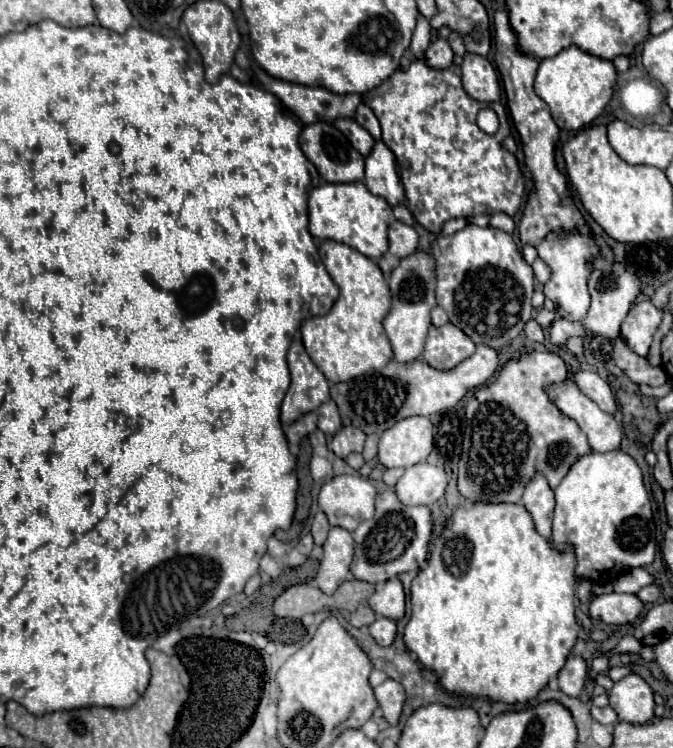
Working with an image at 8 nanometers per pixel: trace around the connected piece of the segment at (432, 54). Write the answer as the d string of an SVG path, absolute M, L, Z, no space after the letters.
M436 39L430 43L426 51L426 61L428 65L436 65L436 69L444 69L444 65L452 65L454 61L454 51L448 45L448 39Z

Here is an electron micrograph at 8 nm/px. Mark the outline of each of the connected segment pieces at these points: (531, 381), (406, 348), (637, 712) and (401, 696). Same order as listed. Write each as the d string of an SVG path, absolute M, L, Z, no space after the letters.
M532 351L520 355L520 359L508 361L498 373L492 385L480 387L474 391L470 401L466 403L466 431L464 431L464 453L458 463L458 491L468 501L492 501L492 503L518 503L524 487L532 479L532 473L540 471L548 477L552 489L564 479L576 457L590 453L590 445L586 433L560 413L556 405L550 401L546 387L556 381L564 381L568 377L564 361L548 351Z
M416 251L408 257L402 257L398 267L390 275L392 291L392 309L384 319L386 335L394 349L394 359L400 363L414 361L422 355L428 329L432 325L430 311L436 307L436 261L426 251Z
M628 675L614 683L610 707L622 721L642 725L654 717L654 693L640 675Z
M388 679L382 685L378 685L374 689L374 693L376 693L376 699L378 699L382 711L384 711L384 719L390 725L398 725L398 719L400 719L402 707L404 707L404 699L406 699L404 687L398 681Z

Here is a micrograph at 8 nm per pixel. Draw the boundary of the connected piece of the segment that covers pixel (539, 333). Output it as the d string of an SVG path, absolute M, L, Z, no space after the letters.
M528 321L528 325L526 325L526 337L530 341L534 341L534 343L542 343L544 341L544 331L542 331L542 327L536 321Z

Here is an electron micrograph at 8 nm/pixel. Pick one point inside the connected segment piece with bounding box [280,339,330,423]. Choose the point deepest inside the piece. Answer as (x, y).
(309, 388)

